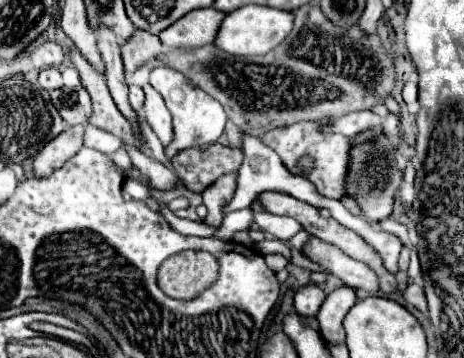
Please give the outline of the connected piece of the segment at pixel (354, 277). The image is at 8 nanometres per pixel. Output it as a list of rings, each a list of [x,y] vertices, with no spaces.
[[[312,238],[302,254],[308,256],[312,262],[326,266],[330,274],[338,276],[352,288],[362,288],[366,292],[380,290],[380,280],[376,278],[376,272],[368,268],[368,264],[356,262],[354,258],[346,256],[340,248],[328,242],[322,242],[320,238]]]

